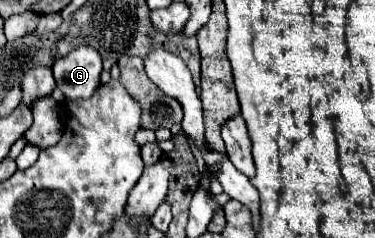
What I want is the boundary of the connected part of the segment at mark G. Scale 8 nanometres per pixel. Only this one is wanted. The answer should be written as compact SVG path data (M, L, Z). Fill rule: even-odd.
M78 47L52 65L52 75L66 99L86 99L100 87L102 59L92 47Z

